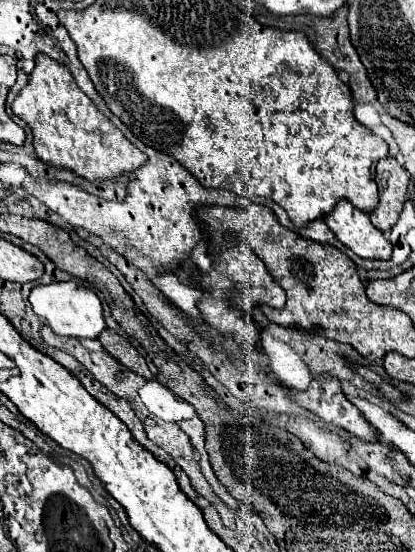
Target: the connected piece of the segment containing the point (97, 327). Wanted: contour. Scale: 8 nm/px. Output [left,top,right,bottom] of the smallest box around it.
[29,281,105,339]

